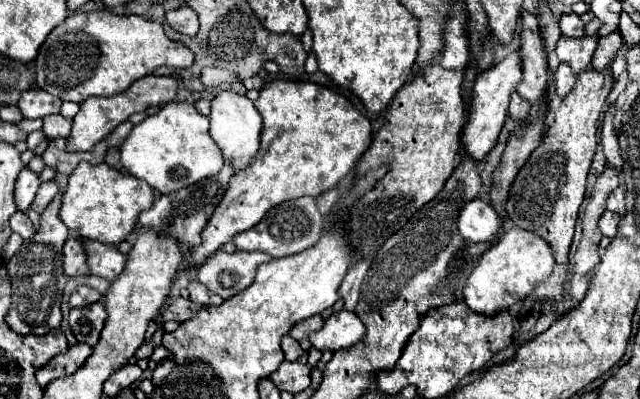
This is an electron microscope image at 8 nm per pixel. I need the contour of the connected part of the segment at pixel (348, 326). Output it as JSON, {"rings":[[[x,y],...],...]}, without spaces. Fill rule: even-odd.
{"rings":[[[342,309],[336,315],[330,315],[322,329],[310,335],[310,343],[312,347],[324,351],[336,351],[336,349],[346,349],[356,345],[358,341],[362,341],[366,335],[366,327],[360,321],[360,317],[354,311]]]}

